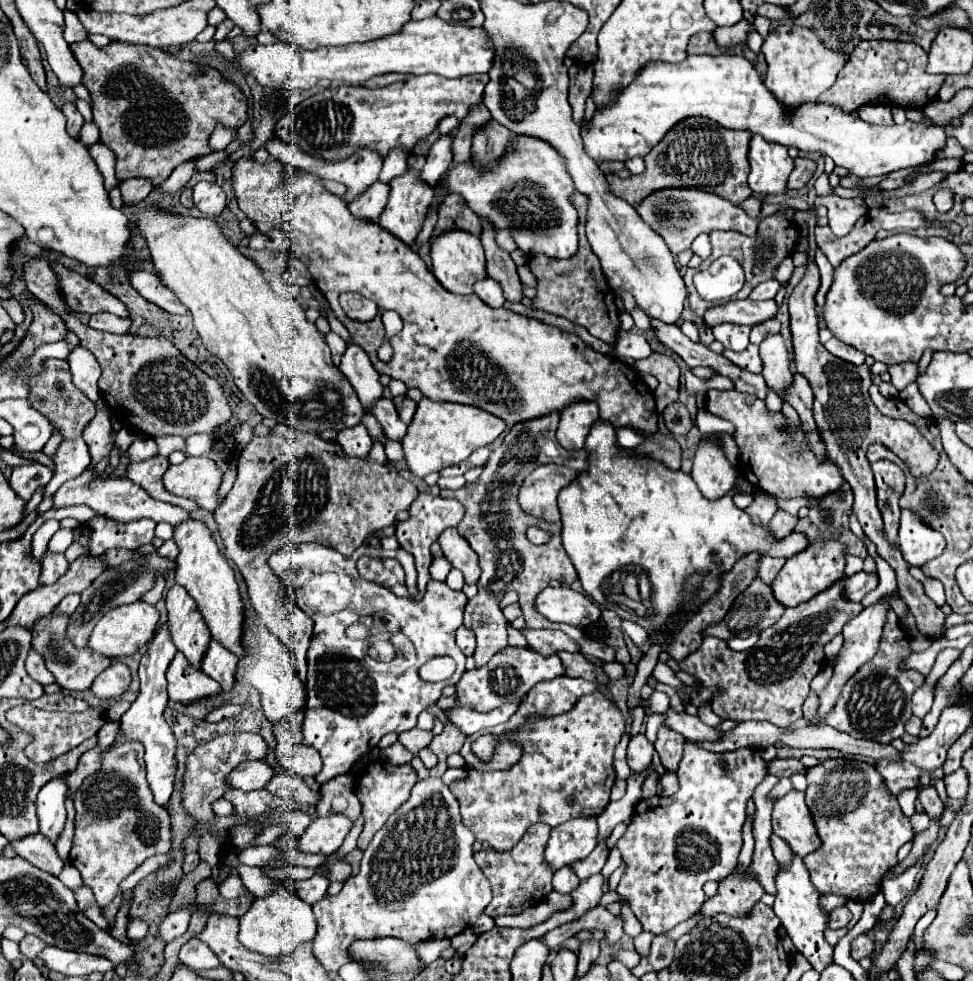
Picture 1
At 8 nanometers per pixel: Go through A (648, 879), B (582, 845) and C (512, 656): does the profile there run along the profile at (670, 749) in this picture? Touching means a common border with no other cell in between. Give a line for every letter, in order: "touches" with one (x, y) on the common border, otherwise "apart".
A: touches (681, 756)
B: apart
C: apart

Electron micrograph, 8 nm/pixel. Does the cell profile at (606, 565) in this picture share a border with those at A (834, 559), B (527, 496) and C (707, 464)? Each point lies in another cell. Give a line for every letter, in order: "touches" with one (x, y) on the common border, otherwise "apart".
A: touches (799, 553)
B: touches (559, 492)
C: touches (703, 494)

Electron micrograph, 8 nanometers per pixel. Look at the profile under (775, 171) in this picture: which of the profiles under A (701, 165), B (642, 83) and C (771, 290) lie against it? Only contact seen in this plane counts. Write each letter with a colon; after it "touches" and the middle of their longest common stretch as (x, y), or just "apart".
A: touches (749, 166)
B: touches (771, 141)
C: apart

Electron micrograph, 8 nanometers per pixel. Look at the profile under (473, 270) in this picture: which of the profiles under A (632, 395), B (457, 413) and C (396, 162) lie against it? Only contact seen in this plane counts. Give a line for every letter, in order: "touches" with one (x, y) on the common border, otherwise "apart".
A: touches (446, 287)
B: apart
C: apart

